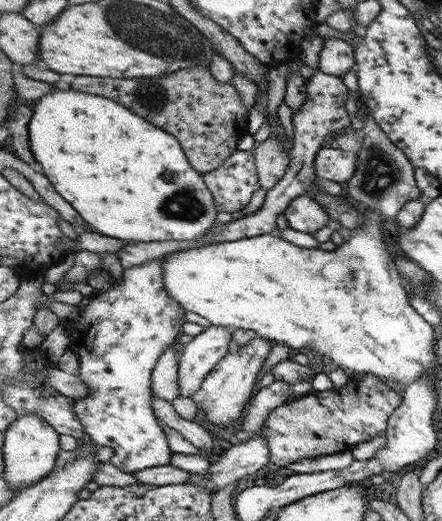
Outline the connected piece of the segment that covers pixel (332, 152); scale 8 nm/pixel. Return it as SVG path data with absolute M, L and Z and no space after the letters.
M333 145L330 148L321 148L317 153L314 166L318 179L326 178L345 185L356 173L357 162L357 153L343 151Z

